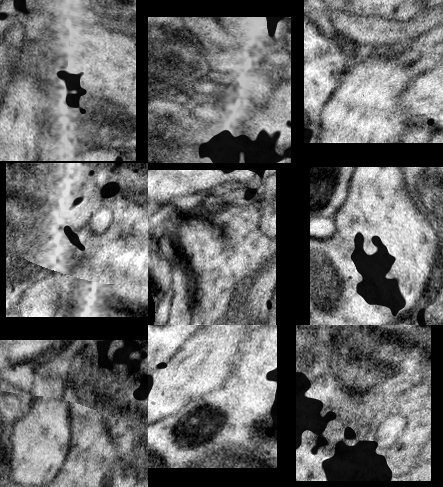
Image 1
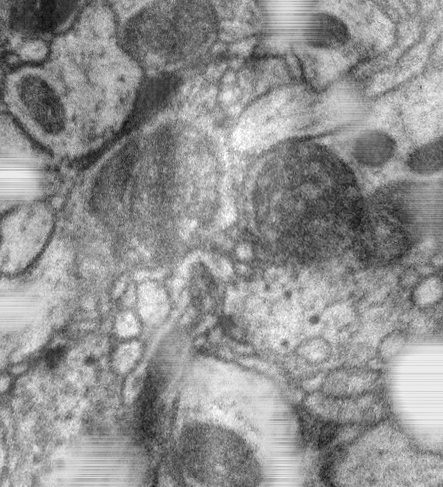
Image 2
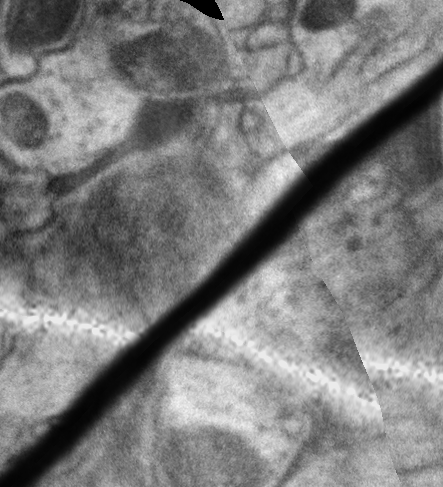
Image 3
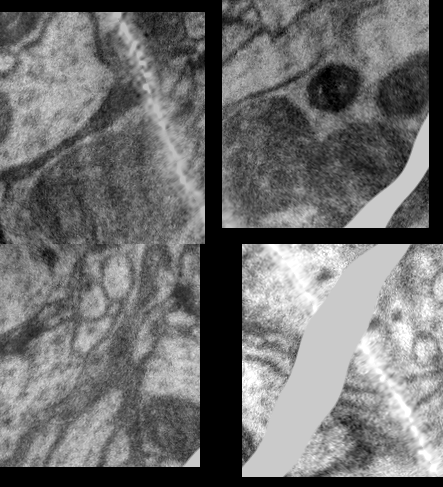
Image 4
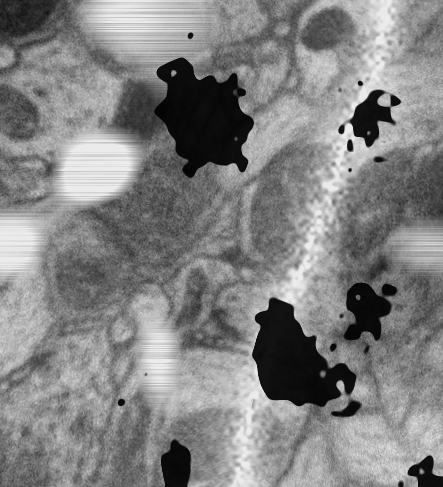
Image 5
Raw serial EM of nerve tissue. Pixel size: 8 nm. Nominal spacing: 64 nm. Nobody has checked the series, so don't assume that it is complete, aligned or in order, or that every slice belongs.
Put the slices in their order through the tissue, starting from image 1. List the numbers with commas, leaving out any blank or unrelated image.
1, 4, 2, 3, 5

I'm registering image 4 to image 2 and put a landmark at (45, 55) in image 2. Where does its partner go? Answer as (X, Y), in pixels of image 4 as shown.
(9, 65)

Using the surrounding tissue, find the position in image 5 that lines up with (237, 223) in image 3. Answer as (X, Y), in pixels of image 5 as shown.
(217, 190)

